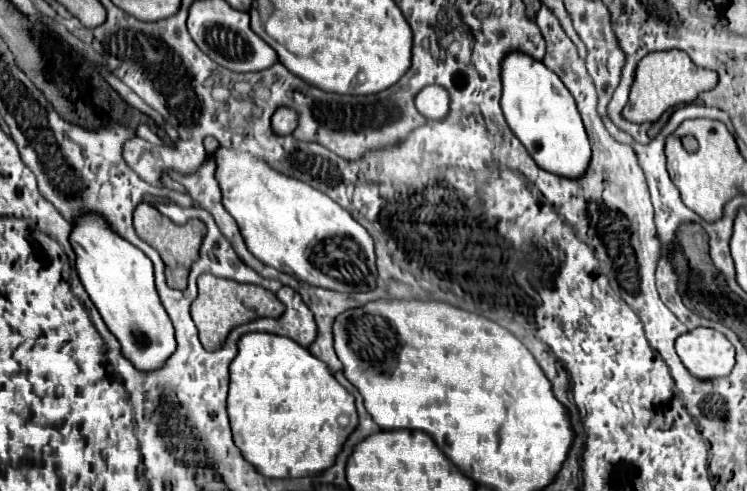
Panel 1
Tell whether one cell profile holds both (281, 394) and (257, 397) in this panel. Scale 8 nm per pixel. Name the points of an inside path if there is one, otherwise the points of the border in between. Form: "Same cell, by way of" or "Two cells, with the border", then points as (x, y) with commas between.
Same cell, by way of (258, 401)

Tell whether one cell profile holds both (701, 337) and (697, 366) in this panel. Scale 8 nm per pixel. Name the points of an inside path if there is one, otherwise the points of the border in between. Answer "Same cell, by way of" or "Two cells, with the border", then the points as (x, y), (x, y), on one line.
Same cell, by way of (704, 364)

